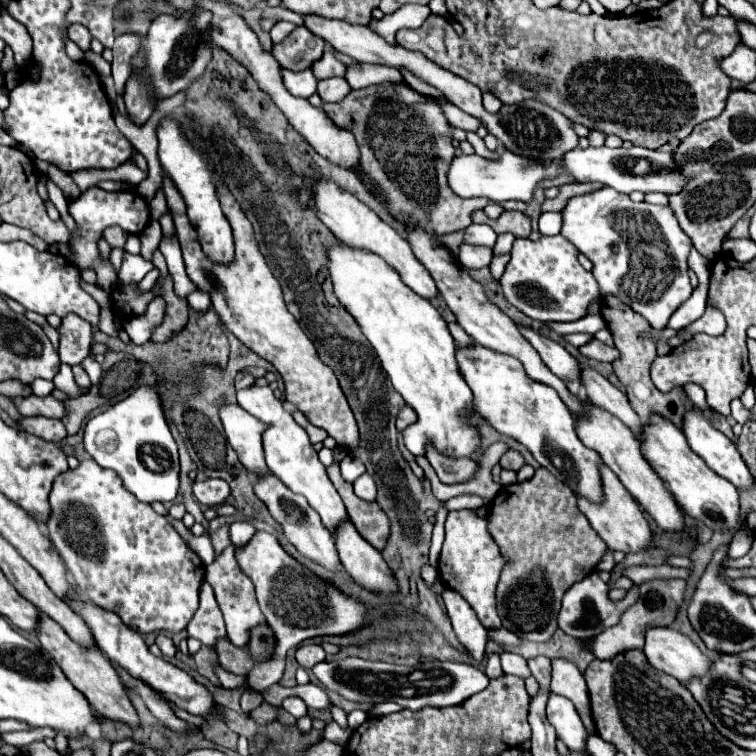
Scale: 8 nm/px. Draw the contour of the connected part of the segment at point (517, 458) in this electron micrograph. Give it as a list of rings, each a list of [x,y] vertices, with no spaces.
[[[508,449],[508,451],[502,455],[500,465],[502,465],[502,467],[506,467],[506,469],[514,469],[514,471],[518,471],[518,469],[524,465],[524,457],[522,457],[518,451]]]

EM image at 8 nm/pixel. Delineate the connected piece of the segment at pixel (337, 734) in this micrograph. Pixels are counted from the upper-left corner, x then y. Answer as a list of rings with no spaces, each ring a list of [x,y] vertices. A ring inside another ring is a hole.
[[[329,722],[324,728],[324,737],[328,741],[336,743],[342,747],[346,746],[348,739],[350,739],[352,735],[352,729],[342,728],[336,722]]]

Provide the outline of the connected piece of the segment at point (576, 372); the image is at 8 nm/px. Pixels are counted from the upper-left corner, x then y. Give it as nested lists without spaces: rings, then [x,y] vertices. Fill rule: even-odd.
[[[522,327],[522,335],[532,343],[532,347],[540,353],[542,361],[548,365],[548,369],[554,375],[558,375],[564,381],[580,381],[580,375],[582,375],[580,361],[572,357],[560,343],[526,327]]]

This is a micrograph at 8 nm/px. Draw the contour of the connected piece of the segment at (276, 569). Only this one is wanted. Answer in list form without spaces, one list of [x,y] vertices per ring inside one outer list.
[[[258,531],[246,545],[236,547],[236,561],[240,563],[240,569],[244,569],[246,575],[252,579],[260,609],[278,639],[272,659],[256,665],[250,671],[250,687],[254,691],[266,691],[270,685],[280,681],[284,673],[284,657],[290,647],[296,647],[304,639],[312,639],[318,635],[350,633],[364,623],[364,605],[350,597],[344,597],[312,571],[306,571],[306,567],[302,567],[294,557],[288,557],[288,553],[270,533]]]

